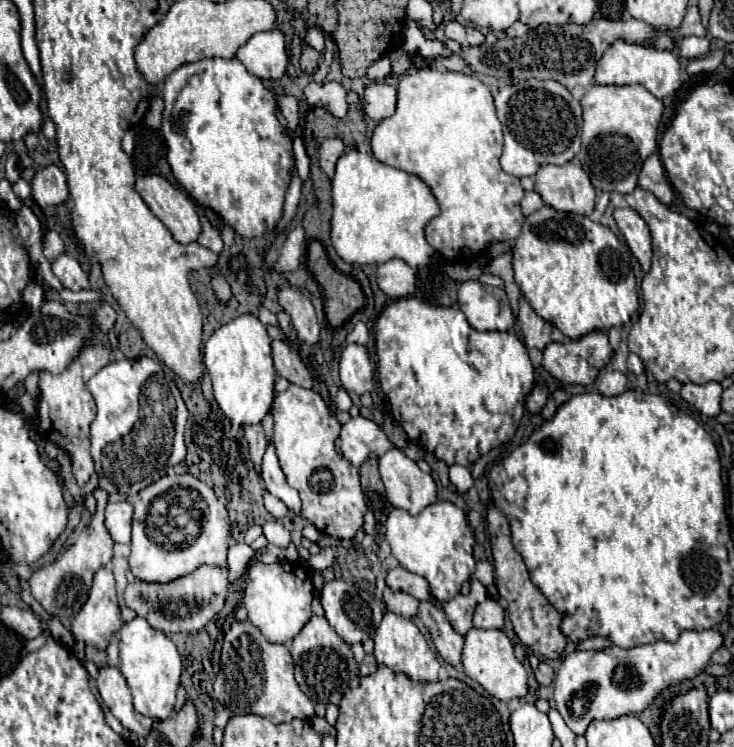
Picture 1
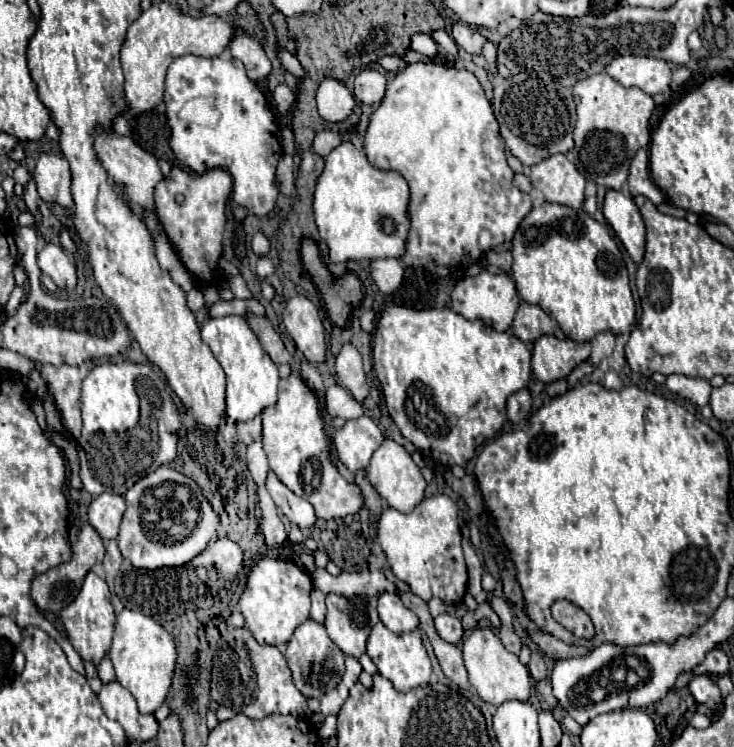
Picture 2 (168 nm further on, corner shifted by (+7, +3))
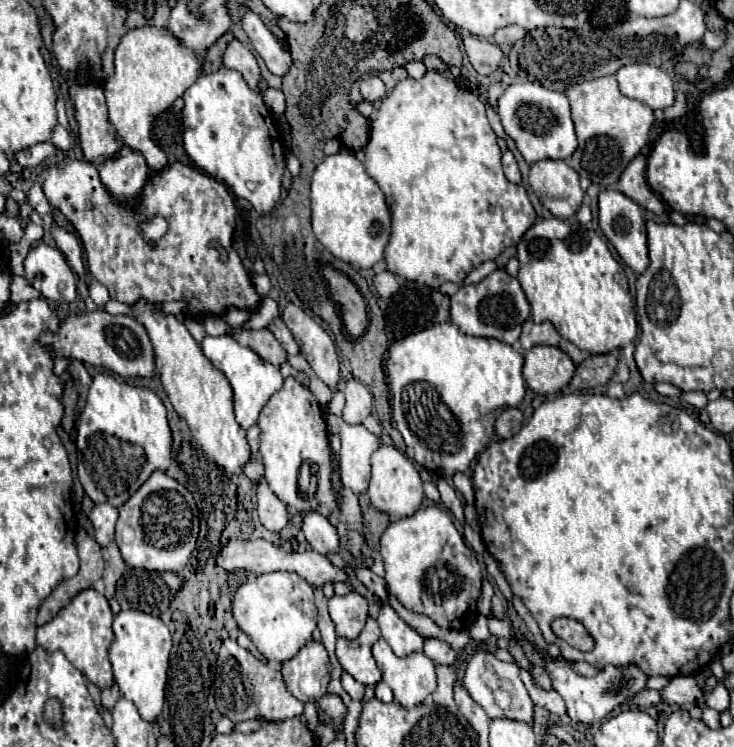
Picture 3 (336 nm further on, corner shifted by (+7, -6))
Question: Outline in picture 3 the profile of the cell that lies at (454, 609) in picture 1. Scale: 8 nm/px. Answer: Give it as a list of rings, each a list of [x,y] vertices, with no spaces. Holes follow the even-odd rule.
[[[426,639],[424,641],[424,653],[440,665],[452,665],[456,661],[456,651],[442,639]]]

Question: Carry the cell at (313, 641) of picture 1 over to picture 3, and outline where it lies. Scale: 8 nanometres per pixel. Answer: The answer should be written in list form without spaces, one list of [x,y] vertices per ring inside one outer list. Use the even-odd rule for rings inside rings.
[[[308,641],[292,659],[282,663],[282,675],[288,691],[302,703],[316,703],[326,695],[330,683],[330,657],[322,643]]]

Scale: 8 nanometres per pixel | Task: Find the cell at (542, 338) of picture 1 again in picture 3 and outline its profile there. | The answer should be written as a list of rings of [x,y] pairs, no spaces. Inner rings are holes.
[[[528,319],[522,325],[520,345],[524,351],[530,351],[536,345],[558,345],[560,341],[562,341],[562,337],[558,335],[558,331],[554,329],[554,325],[550,321],[534,323],[532,319]]]

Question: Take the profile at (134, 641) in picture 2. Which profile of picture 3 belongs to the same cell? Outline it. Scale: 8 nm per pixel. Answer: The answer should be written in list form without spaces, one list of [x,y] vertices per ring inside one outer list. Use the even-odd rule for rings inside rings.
[[[120,611],[114,617],[114,643],[110,647],[110,663],[114,681],[122,695],[132,701],[144,721],[154,721],[164,707],[164,689],[168,679],[172,651],[172,635],[160,617],[142,615],[140,611]]]

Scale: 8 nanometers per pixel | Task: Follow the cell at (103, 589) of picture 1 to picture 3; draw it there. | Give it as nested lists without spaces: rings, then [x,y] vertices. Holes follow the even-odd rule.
[[[90,587],[86,591],[80,591],[72,599],[72,603],[68,607],[64,607],[50,623],[38,627],[36,641],[38,641],[38,645],[46,647],[46,651],[58,651],[58,649],[64,651],[66,657],[70,659],[70,663],[78,671],[82,671],[94,685],[104,689],[114,683],[112,665],[108,659],[108,649],[114,641],[112,619],[114,619],[114,615],[110,611],[108,599]]]

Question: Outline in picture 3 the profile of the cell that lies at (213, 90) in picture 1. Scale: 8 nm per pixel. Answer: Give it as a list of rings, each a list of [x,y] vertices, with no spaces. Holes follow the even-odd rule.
[[[220,67],[214,73],[202,73],[182,95],[184,109],[182,109],[182,123],[184,123],[184,151],[190,157],[190,161],[202,169],[204,173],[212,175],[214,179],[224,181],[228,187],[234,189],[236,197],[246,199],[252,203],[252,207],[258,213],[268,213],[274,209],[274,205],[280,199],[282,189],[282,173],[286,163],[282,157],[274,153],[274,141],[272,141],[272,121],[270,113],[262,101],[262,95],[258,91],[252,91],[244,77],[238,71]]]

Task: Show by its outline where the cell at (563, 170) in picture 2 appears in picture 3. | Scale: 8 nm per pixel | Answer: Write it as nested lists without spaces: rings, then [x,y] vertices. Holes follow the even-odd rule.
[[[560,159],[534,163],[528,181],[540,203],[560,219],[574,217],[582,205],[584,191],[580,189],[578,173]]]

